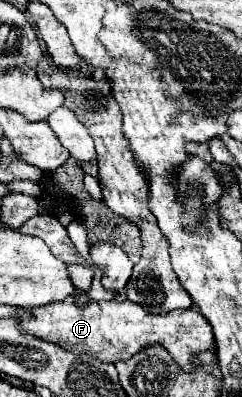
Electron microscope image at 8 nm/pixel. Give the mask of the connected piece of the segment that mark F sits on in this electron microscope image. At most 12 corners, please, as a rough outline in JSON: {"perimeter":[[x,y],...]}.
{"perimeter":[[69,297],[19,319],[39,339],[107,363],[161,343],[193,371],[215,351],[195,309]]}

